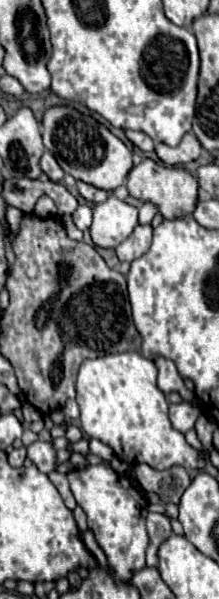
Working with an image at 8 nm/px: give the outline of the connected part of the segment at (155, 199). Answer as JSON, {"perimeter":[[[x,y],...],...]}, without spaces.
{"perimeter":[[[144,159],[140,165],[134,165],[134,169],[128,173],[126,187],[134,199],[154,203],[164,219],[182,219],[182,215],[192,215],[198,203],[198,181],[194,175],[178,167],[166,167],[152,159]]]}

